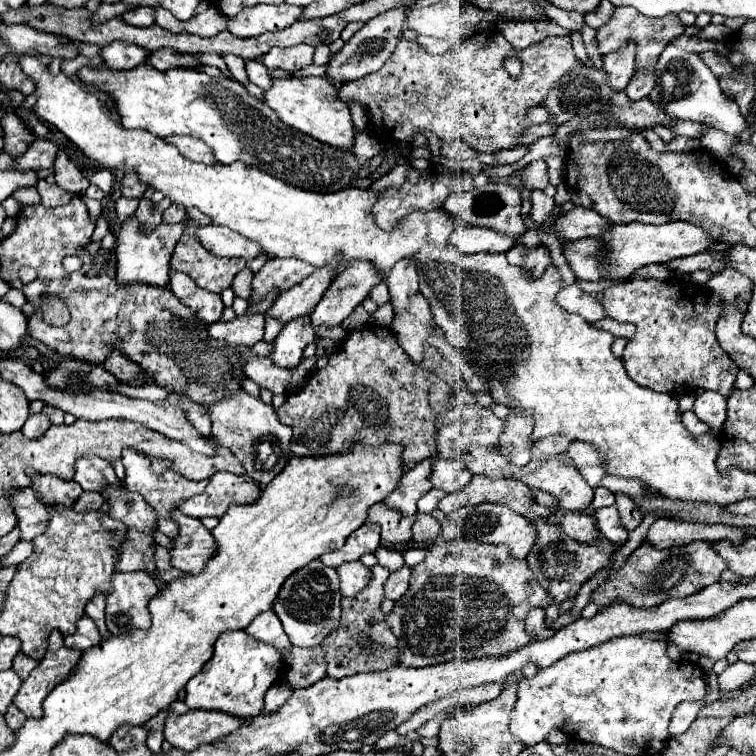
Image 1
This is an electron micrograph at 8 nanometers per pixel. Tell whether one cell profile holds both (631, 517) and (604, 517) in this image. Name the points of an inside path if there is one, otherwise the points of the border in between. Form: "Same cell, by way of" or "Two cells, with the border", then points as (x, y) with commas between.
Two cells, with the border (615, 504), (618, 508), (622, 525), (629, 532)

